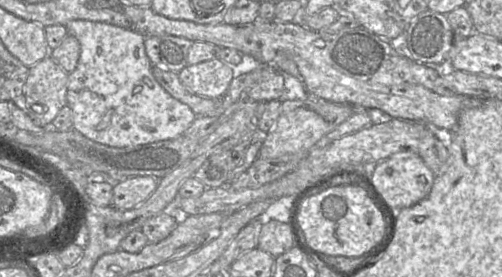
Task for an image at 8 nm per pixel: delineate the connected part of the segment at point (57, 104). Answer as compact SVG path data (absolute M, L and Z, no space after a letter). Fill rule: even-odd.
M49 55L29 67L23 94L44 106L43 114L28 109L28 115L37 125L51 127L51 122L67 105L68 76L69 73Z

